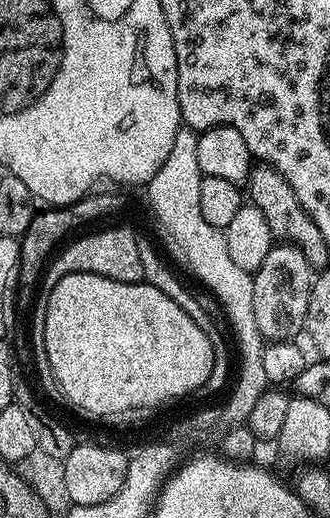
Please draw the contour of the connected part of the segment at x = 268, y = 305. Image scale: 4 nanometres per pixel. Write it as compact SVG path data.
M285 243L271 246L267 258L252 275L252 307L255 308L256 327L263 340L289 340L296 337L297 331L303 330L313 278L314 271L299 248Z

